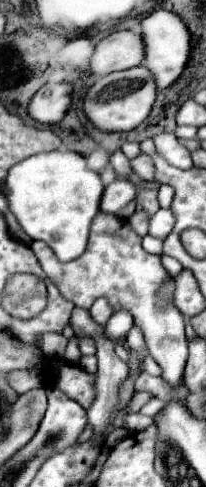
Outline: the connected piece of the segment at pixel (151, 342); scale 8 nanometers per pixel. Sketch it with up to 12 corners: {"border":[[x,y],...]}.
{"border":[[99,212],[87,250],[31,250],[63,298],[133,316],[163,380],[181,384],[183,314],[159,308],[171,276],[127,220]]}

